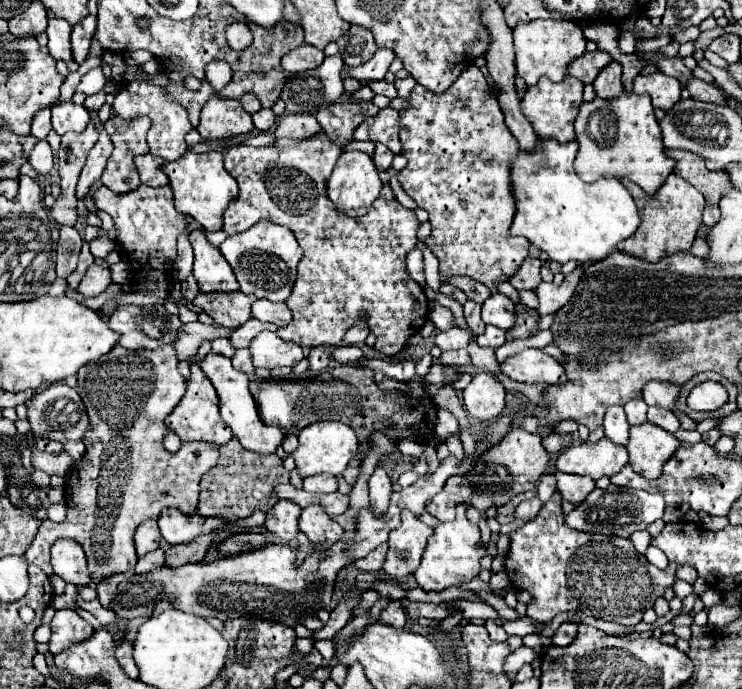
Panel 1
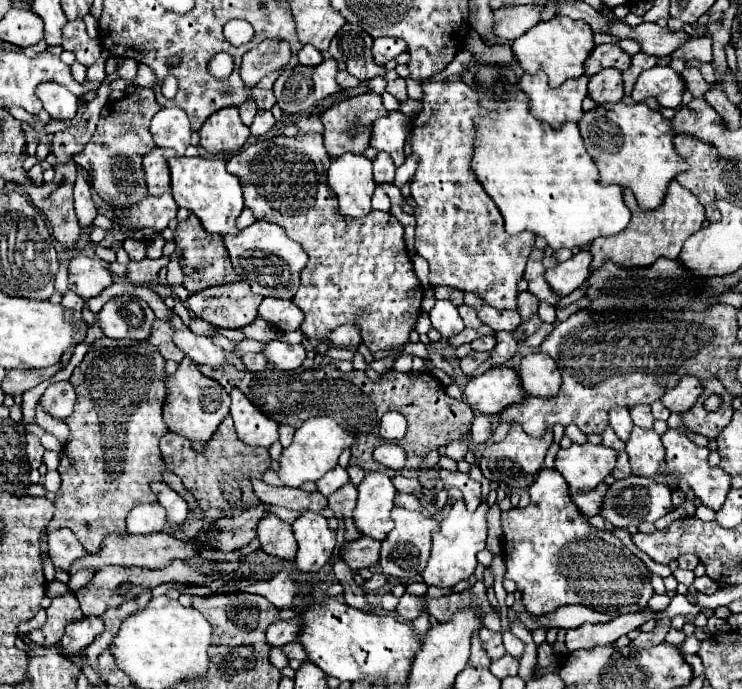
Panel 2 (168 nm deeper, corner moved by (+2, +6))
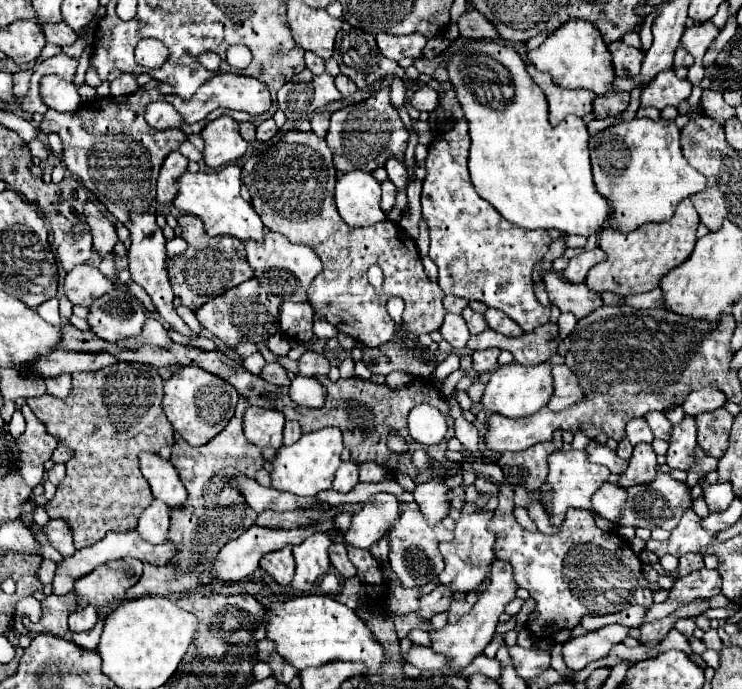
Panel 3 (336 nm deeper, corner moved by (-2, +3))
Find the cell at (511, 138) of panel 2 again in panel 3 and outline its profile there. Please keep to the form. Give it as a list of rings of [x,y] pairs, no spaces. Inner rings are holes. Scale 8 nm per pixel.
[[[472,41],[472,47],[462,47],[462,51],[458,51],[456,57],[448,57],[446,69],[448,69],[450,81],[456,87],[458,101],[460,101],[460,105],[464,109],[464,117],[470,123],[472,145],[470,145],[468,169],[470,169],[470,177],[472,177],[472,183],[474,183],[478,195],[482,199],[486,199],[490,205],[494,205],[494,209],[506,221],[510,221],[512,225],[522,227],[522,229],[546,229],[546,231],[548,229],[558,229],[562,235],[582,235],[582,237],[590,237],[590,235],[600,233],[606,227],[606,223],[610,221],[610,217],[612,217],[612,207],[610,207],[612,203],[604,195],[600,195],[598,189],[594,187],[590,155],[588,155],[588,139],[590,139],[590,135],[588,135],[588,129],[586,129],[584,121],[578,119],[578,117],[574,117],[574,119],[567,117],[558,126],[550,127],[550,123],[548,123],[548,103],[546,103],[546,97],[544,97],[542,89],[528,77],[522,57],[508,45],[502,45],[502,43],[496,43],[496,41]]]

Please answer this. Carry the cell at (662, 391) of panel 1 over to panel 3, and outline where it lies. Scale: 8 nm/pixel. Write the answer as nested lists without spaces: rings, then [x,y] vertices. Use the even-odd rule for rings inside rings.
[[[704,385],[704,387],[700,387],[700,389],[696,389],[696,391],[692,391],[688,395],[688,399],[684,401],[682,409],[684,409],[686,415],[692,415],[694,417],[698,413],[704,413],[704,411],[712,411],[712,409],[722,407],[724,401],[726,401],[726,397],[724,397],[722,391],[718,391],[712,385]]]

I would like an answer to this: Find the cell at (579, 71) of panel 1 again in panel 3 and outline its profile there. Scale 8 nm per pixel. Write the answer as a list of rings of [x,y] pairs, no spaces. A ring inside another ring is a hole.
[[[622,41],[610,43],[608,51],[612,53],[612,65],[616,77],[636,77],[640,73],[640,65],[644,59],[642,49],[626,47]]]

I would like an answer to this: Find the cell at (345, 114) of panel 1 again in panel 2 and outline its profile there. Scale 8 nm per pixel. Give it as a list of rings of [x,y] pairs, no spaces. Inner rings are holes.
[[[368,92],[368,94],[360,94],[360,96],[354,96],[350,100],[344,100],[332,108],[328,108],[320,120],[324,124],[324,144],[326,144],[326,150],[332,158],[340,158],[342,154],[346,152],[352,152],[352,154],[364,154],[364,150],[368,148],[370,144],[370,138],[372,138],[372,124],[374,120],[386,116],[388,110],[382,106],[382,96],[380,94],[374,94],[374,92]]]

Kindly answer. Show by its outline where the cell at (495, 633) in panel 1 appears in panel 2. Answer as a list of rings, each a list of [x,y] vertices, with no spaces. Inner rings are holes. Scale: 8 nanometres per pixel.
[[[482,628],[482,630],[480,630],[480,640],[482,640],[482,644],[484,644],[486,654],[488,654],[492,660],[502,658],[502,656],[506,654],[500,632],[492,632],[492,630],[488,630],[488,628]]]

